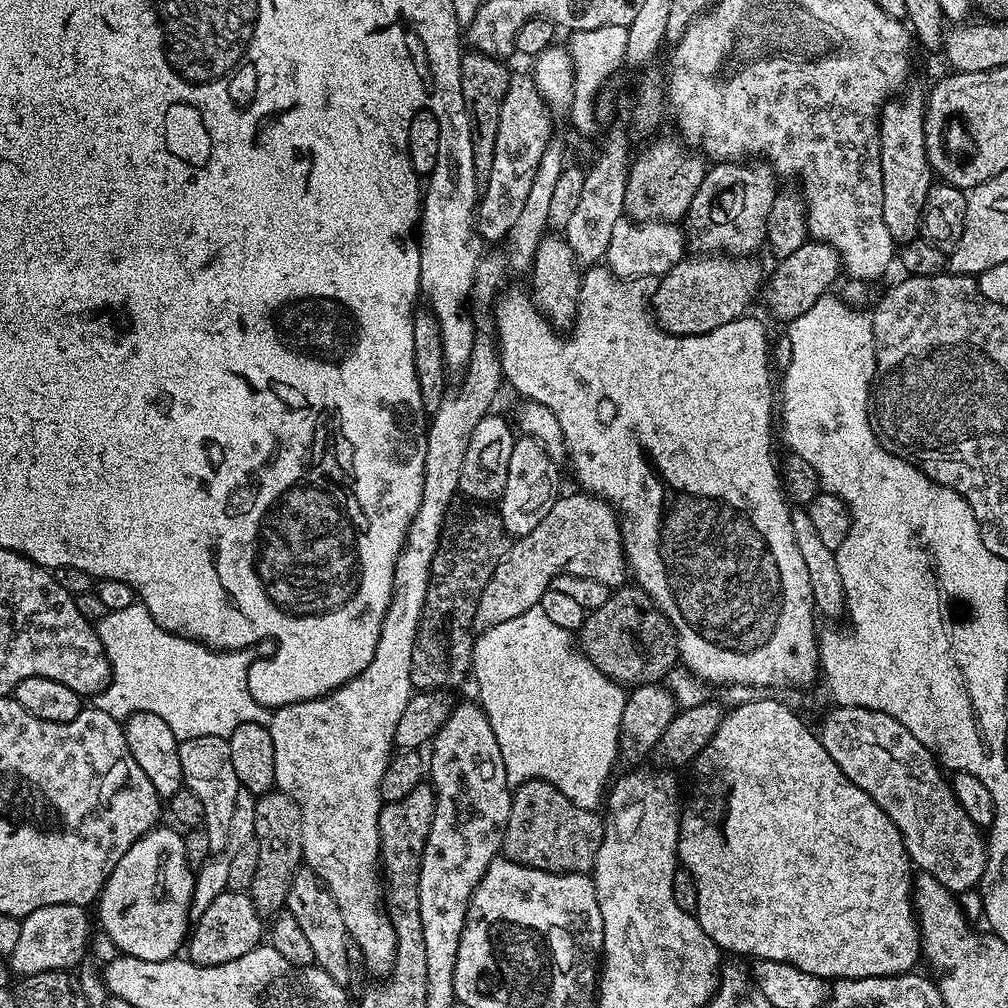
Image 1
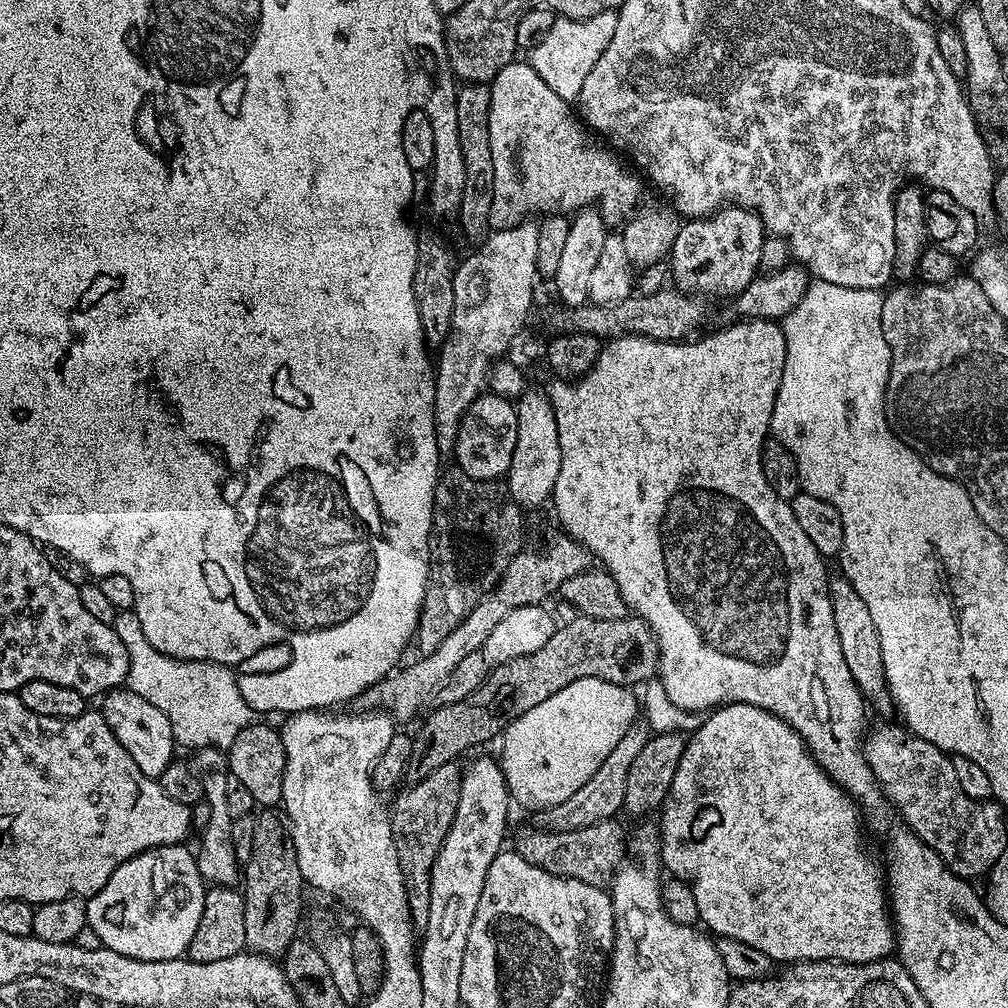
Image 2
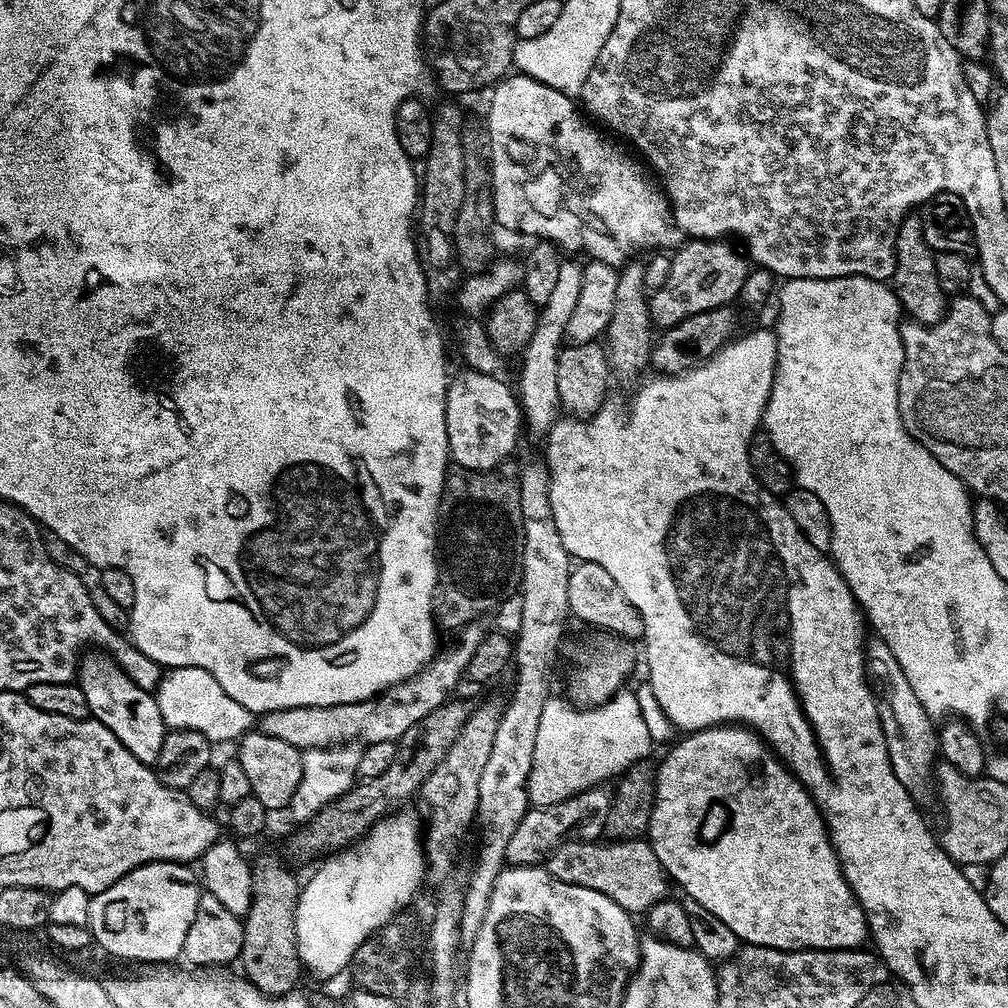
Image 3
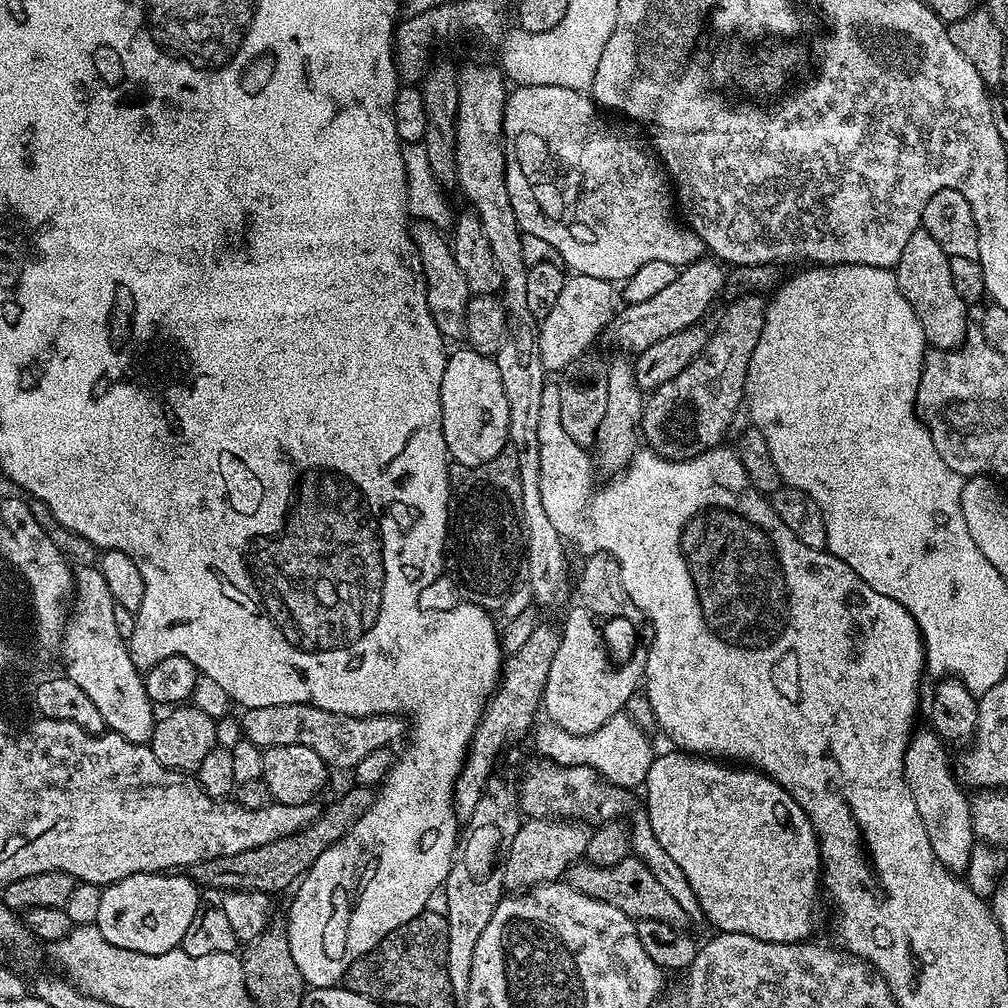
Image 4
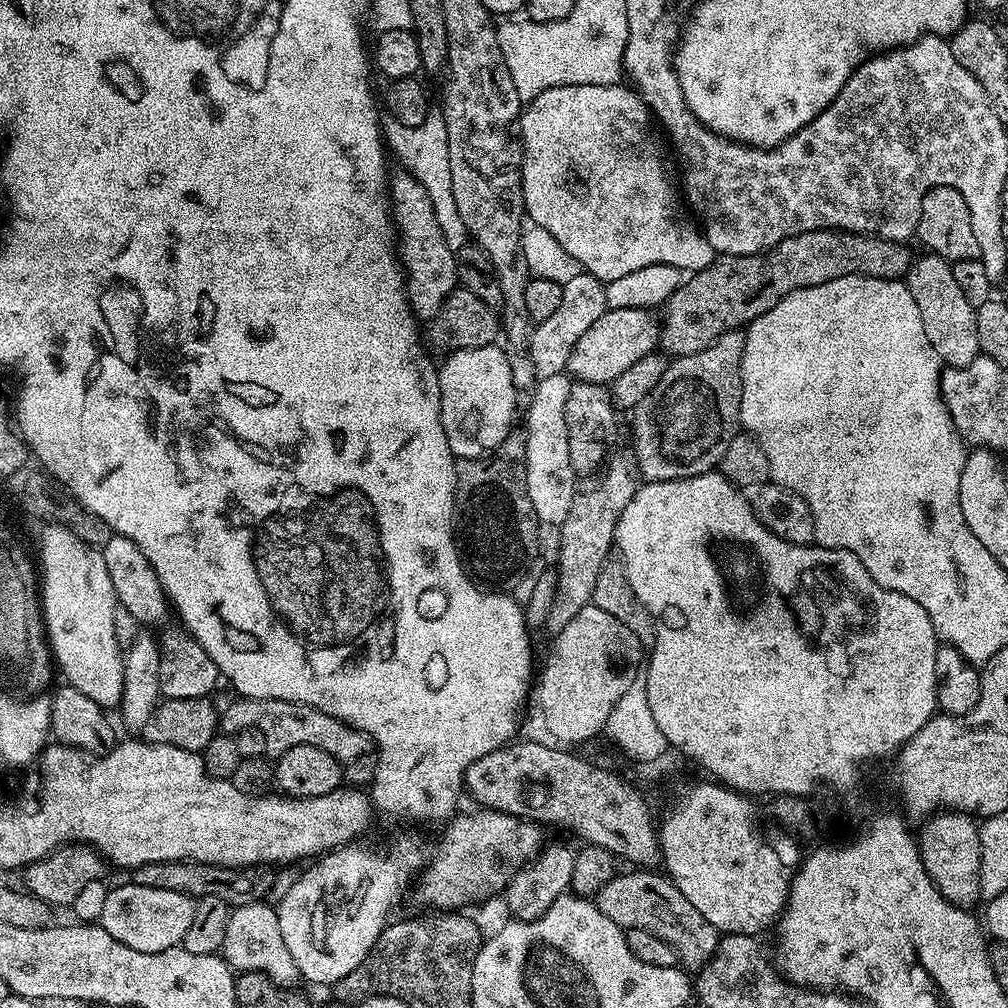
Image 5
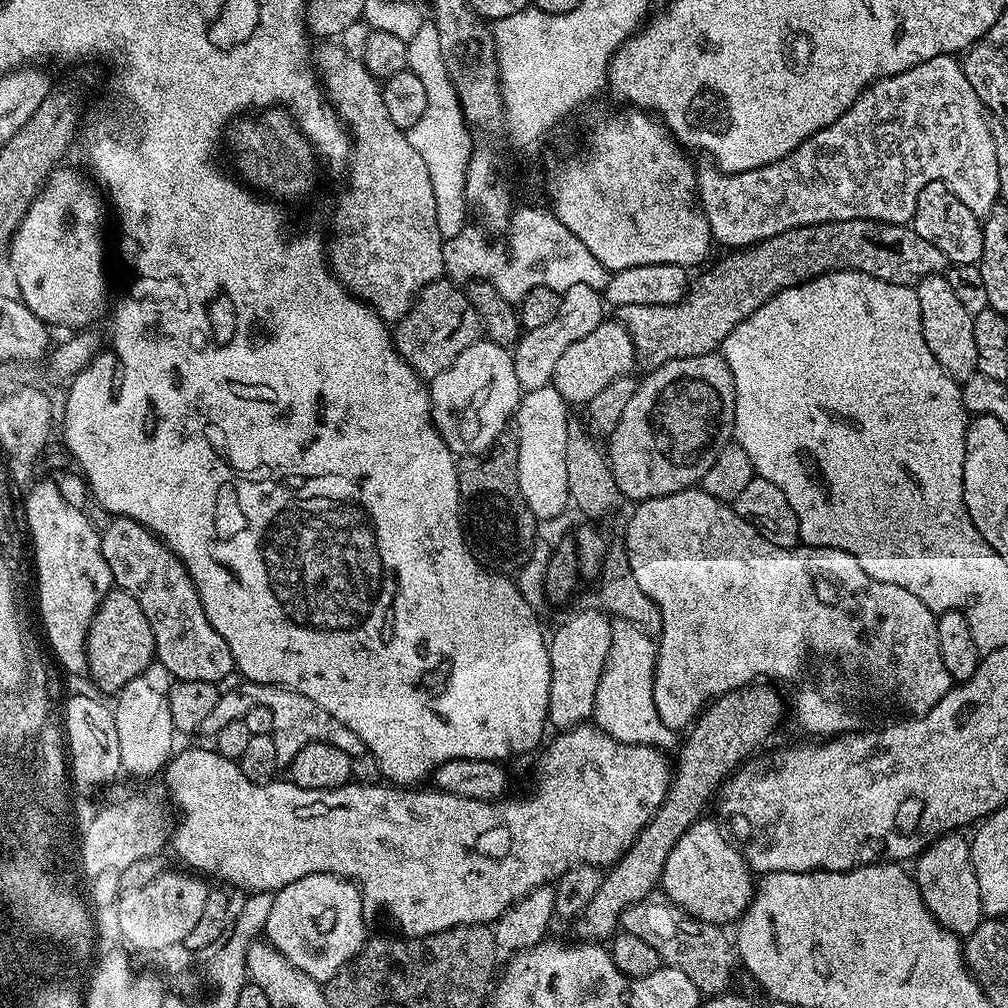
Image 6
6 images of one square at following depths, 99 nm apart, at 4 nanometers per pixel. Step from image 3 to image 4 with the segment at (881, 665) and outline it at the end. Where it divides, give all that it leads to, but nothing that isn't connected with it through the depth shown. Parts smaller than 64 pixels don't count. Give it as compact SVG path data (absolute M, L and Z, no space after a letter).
M913 731L904 755L904 777L910 786L914 806L918 806L918 814L926 825L930 847L934 849L934 854L938 854L938 862L954 873L964 874L971 860L973 845L977 843L972 829L972 805L969 793L954 775L953 765L952 768L948 765L948 754L944 748L945 741L935 732Z

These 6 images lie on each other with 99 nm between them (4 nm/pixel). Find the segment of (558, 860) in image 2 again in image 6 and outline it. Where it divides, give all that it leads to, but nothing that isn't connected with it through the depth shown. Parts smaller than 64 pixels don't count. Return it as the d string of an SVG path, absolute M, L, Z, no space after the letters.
M657 890L649 900L630 906L620 916L620 928L654 946L661 961L669 968L682 970L682 974L694 982L701 997L711 998L727 993L728 983L732 980L732 960L734 964L733 941L724 937L725 929L721 925L694 918L665 900L663 891Z

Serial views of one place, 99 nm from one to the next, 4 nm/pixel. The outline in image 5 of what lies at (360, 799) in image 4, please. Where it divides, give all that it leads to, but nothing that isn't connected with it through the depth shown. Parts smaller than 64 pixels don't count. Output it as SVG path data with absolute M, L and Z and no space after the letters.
M167 860L166 862L150 862L131 869L130 876L132 876L131 883L138 888L174 890L178 894L186 894L193 898L213 896L222 898L222 902L226 902L229 906L235 906L261 903L271 889L273 873L273 869L268 866L231 868L197 860Z

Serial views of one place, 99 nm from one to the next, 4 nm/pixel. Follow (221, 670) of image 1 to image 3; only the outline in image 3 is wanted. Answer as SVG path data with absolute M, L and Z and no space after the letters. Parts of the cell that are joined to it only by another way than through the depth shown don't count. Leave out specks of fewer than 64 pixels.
M201 668L171 669L161 679L160 687L154 695L169 729L181 728L187 732L197 732L213 742L239 741L254 724L254 713L246 710L246 706L241 706L239 702L234 702L234 698L222 690L218 678Z

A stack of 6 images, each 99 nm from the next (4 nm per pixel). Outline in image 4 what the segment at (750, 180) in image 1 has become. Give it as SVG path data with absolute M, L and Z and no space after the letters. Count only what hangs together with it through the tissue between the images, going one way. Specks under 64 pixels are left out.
M701 258L690 265L679 269L677 278L664 290L637 304L623 305L620 312L613 315L610 325L612 340L628 354L646 350L646 346L654 346L654 342L662 342L662 338L670 338L670 334L678 334L682 330L699 325L700 320L708 312L708 307L720 296L726 284L725 265L715 258Z

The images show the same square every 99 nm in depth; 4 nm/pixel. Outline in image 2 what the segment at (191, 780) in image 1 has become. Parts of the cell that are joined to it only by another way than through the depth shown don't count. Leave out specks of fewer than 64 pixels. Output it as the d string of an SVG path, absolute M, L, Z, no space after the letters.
M197 748L191 753L191 756L192 760L190 759L190 767L192 775L195 779L202 782L202 786L204 787L203 801L209 803L211 809L210 822L207 823L205 830L201 831L198 836L198 838L200 838L200 849L197 847L194 852L196 865L200 871L200 875L204 877L209 885L232 886L241 879L242 865L234 850L234 834L232 833L232 822L234 817L230 814L230 810L226 806L226 782L230 775L228 771L228 758L219 748Z

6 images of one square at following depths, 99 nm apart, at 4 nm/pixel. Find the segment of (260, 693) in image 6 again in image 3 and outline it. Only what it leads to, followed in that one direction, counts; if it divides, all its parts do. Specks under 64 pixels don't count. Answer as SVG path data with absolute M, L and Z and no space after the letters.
M480 622L465 624L463 628L459 629L460 641L457 642L456 648L450 649L449 652L441 651L436 659L430 661L421 672L414 674L408 680L403 680L401 684L387 688L386 691L379 693L375 700L335 704L334 706L298 706L297 708L266 712L259 717L259 731L270 734L270 738L279 738L282 742L290 742L290 746L301 750L338 748L345 744L367 746L374 742L399 741L400 737L406 734L406 730L410 730L410 726L422 722L422 718L426 718L426 714L430 714L430 710L438 710L438 706L445 704L449 697L455 693L452 691L455 690L456 683L459 682L460 676L462 680L462 677L467 673L470 658L474 654L474 650L478 650L478 646L484 641L485 635L486 629L480 625Z

